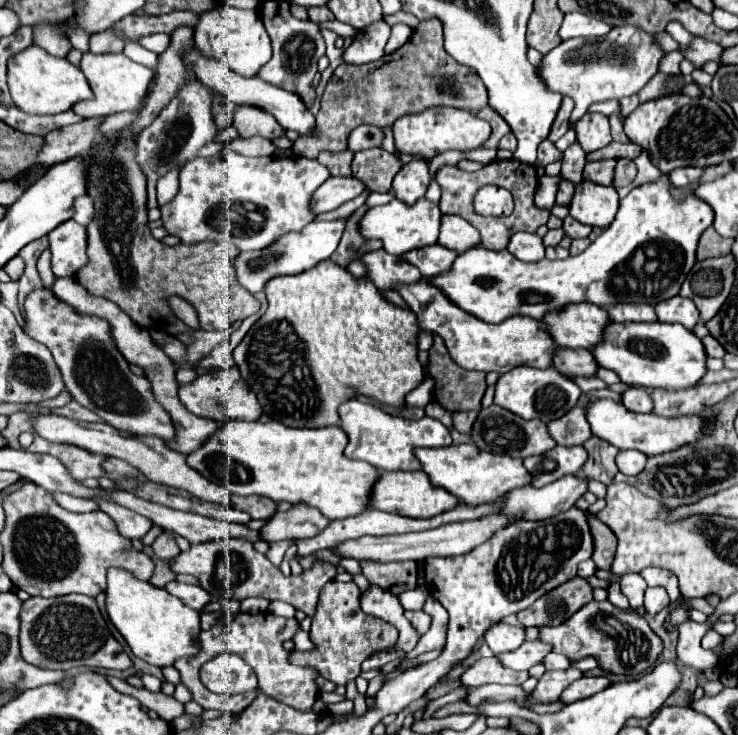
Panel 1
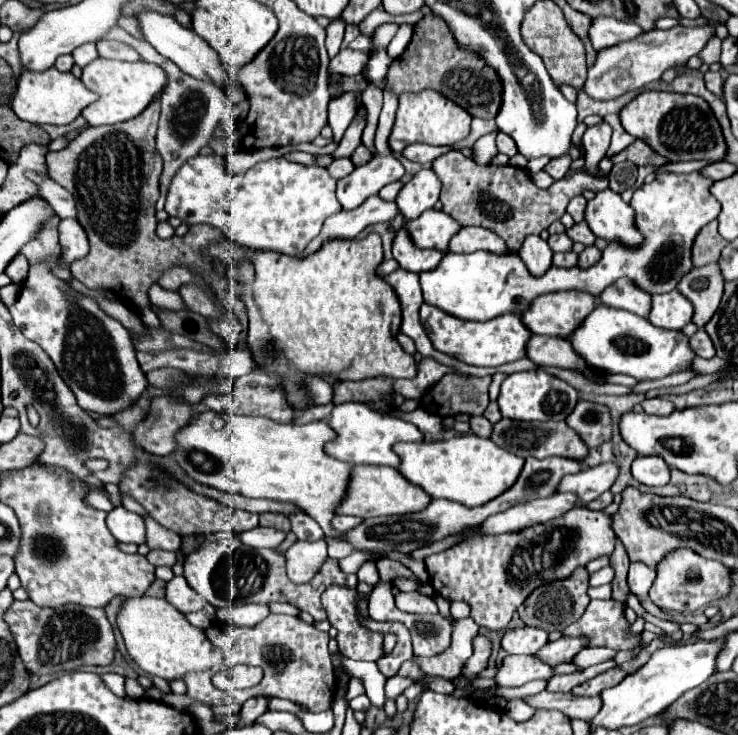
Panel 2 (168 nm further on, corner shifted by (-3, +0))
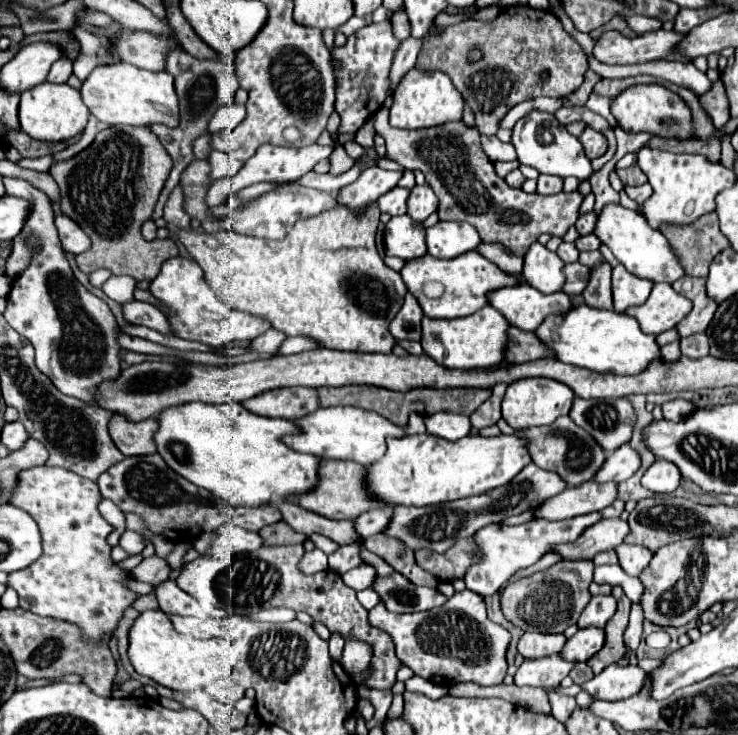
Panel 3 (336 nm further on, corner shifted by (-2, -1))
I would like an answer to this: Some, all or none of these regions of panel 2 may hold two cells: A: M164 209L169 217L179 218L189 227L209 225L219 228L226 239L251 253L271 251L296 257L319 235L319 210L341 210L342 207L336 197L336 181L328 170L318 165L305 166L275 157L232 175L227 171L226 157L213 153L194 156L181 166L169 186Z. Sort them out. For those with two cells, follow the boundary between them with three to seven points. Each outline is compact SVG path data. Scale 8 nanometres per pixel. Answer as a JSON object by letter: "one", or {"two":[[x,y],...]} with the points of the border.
{"A":"one"}

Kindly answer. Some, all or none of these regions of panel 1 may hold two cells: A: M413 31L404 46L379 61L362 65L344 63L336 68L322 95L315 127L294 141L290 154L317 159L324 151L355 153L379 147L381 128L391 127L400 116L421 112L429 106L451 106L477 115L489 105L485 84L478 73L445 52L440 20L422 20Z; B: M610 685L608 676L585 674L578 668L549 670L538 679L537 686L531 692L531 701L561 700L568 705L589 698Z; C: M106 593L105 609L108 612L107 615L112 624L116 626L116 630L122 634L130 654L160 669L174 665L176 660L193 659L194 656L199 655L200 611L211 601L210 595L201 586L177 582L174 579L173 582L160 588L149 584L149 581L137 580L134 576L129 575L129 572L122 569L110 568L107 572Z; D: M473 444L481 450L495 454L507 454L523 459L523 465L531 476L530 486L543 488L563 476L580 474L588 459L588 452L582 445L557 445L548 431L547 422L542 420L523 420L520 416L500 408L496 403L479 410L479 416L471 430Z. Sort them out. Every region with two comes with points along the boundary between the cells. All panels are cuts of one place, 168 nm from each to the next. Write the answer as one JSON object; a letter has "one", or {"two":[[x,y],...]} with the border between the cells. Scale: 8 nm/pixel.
{"A":{"two":[[380,128],[366,123],[358,126],[347,137],[347,150]]},"B":{"two":[[586,674],[570,683],[561,692],[559,699]]},"C":{"two":[[165,587],[166,591],[178,598],[187,607],[196,609],[199,612]]},"D":{"two":[[556,444],[539,455],[522,458]]}}

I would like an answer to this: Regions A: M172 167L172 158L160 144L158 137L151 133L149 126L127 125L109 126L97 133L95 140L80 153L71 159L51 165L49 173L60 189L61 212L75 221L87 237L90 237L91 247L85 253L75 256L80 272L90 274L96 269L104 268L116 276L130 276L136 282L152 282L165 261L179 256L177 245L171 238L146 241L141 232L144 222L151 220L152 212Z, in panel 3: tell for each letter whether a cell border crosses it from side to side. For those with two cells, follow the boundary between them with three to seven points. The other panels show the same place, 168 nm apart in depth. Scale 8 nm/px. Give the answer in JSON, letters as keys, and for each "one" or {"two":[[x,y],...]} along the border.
{"A":"one"}

